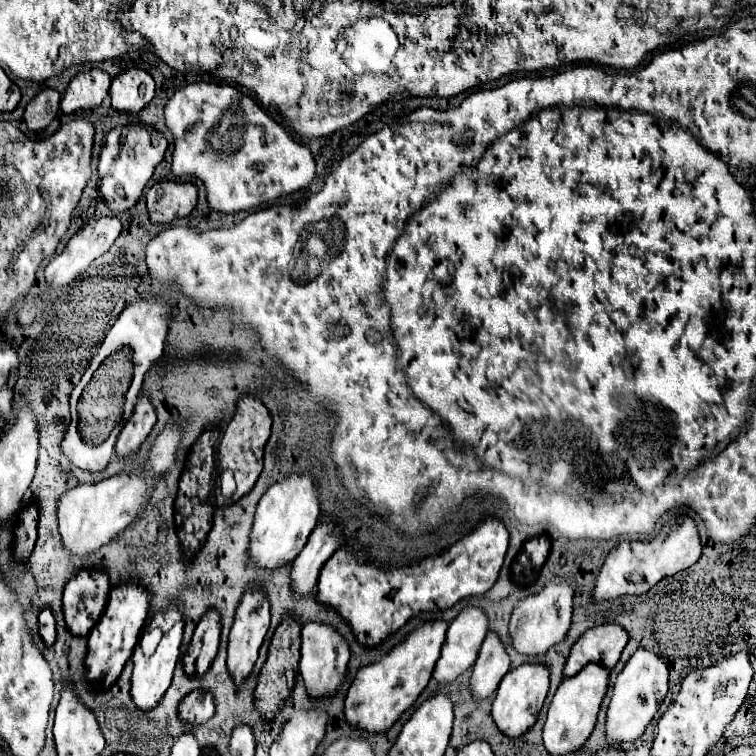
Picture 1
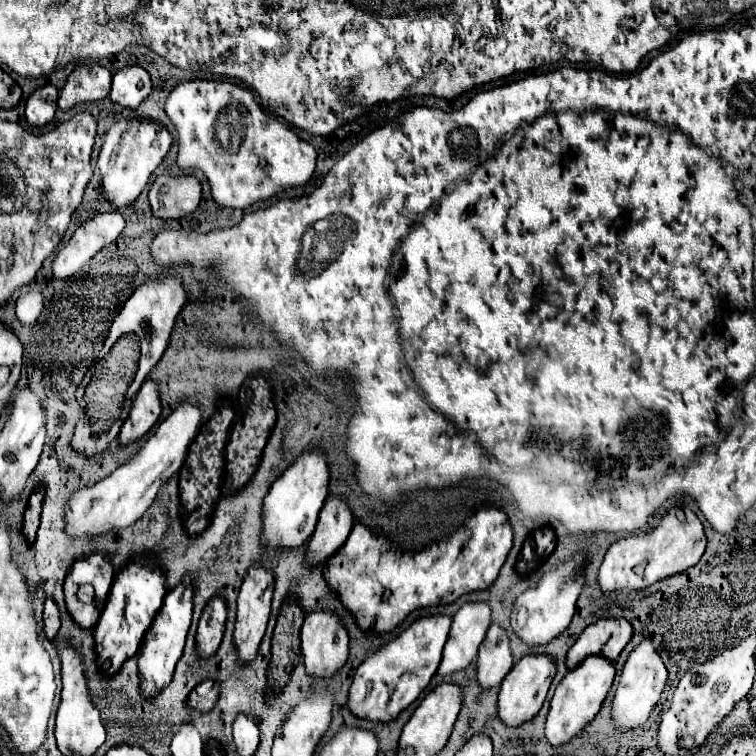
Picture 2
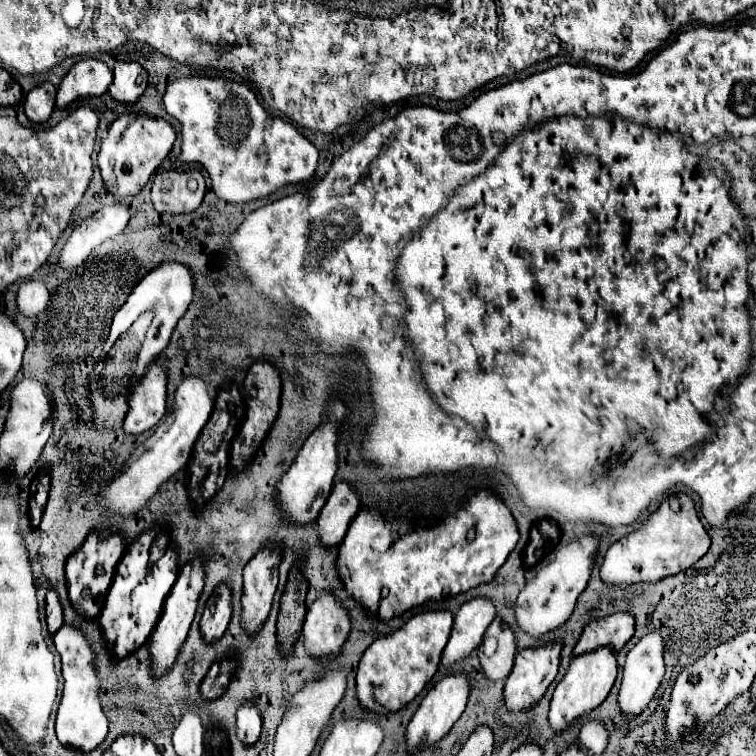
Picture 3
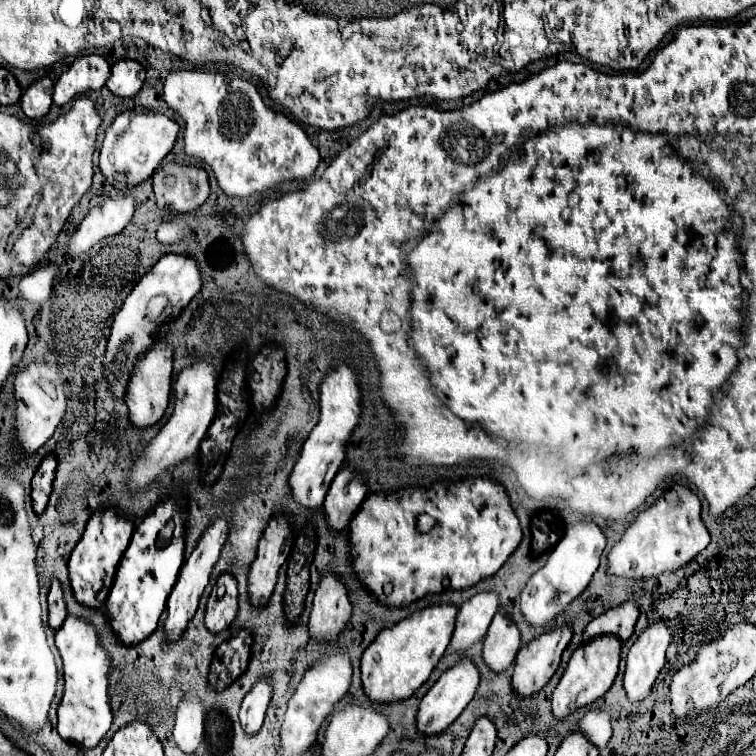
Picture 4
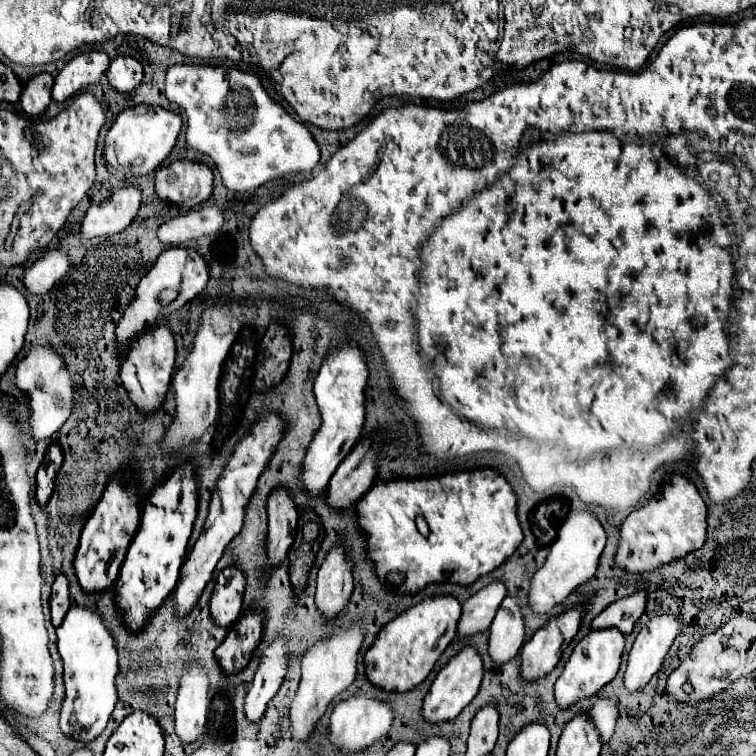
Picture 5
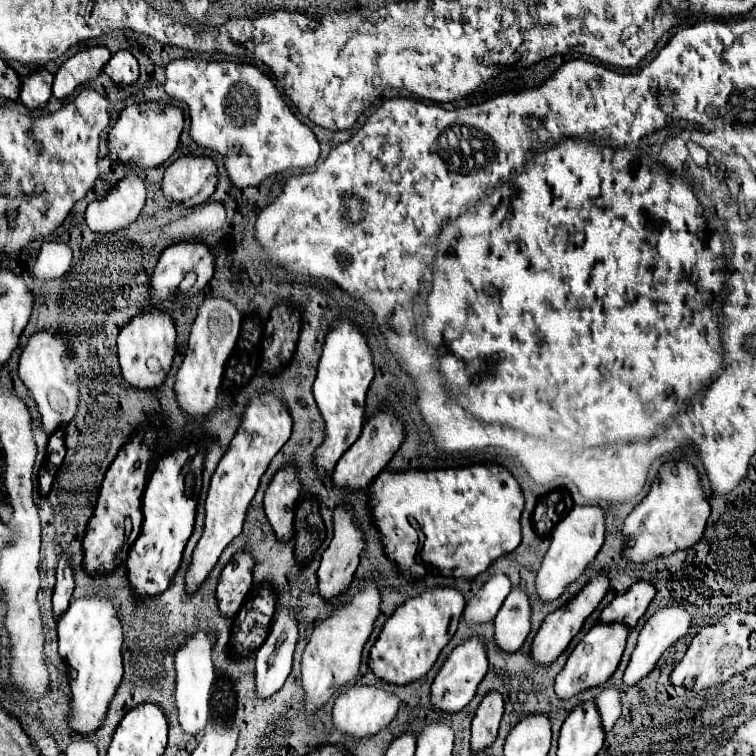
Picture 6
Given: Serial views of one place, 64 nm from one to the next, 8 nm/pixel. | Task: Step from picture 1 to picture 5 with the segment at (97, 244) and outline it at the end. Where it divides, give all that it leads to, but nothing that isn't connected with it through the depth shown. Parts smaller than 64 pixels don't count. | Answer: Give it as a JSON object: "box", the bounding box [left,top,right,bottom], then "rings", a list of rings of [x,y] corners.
{"box":[82,186,142,238],"rings":[[[124,186],[100,204],[92,204],[82,220],[82,238],[96,238],[122,232],[130,226],[142,204],[142,190]]]}

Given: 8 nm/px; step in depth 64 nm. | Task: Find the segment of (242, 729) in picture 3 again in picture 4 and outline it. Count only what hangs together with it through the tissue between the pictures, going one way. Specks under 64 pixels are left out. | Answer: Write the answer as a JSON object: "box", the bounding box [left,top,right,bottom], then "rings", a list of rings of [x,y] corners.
{"box":[240,676,272,734],"rings":[[[262,676],[246,694],[240,708],[240,722],[246,728],[246,732],[254,734],[260,730],[270,700],[272,700],[272,676]]]}

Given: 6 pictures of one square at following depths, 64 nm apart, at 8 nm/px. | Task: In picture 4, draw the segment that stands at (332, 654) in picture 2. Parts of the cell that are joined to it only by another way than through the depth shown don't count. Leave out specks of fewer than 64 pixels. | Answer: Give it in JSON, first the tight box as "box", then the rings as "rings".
{"box":[308,570,352,642],"rings":[[[326,570],[316,588],[308,628],[316,640],[334,642],[352,614],[348,588],[340,574]]]}

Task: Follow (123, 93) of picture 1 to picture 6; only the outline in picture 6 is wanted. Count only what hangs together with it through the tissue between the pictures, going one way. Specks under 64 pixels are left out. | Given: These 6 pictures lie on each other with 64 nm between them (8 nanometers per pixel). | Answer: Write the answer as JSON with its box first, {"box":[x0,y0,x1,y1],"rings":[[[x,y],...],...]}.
{"box":[104,50,138,84],"rings":[[[118,50],[104,66],[104,72],[118,84],[132,84],[138,80],[138,62],[128,50]]]}

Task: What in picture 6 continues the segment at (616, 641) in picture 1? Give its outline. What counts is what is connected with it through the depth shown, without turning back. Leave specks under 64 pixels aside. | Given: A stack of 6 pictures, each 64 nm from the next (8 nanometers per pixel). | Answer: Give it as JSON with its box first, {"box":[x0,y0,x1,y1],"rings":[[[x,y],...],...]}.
{"box":[600,580,656,628],"rings":[[[644,580],[638,584],[632,584],[628,592],[624,592],[624,598],[614,598],[604,610],[600,620],[602,622],[622,622],[628,628],[634,628],[636,622],[642,618],[646,608],[656,596],[656,588]]]}

